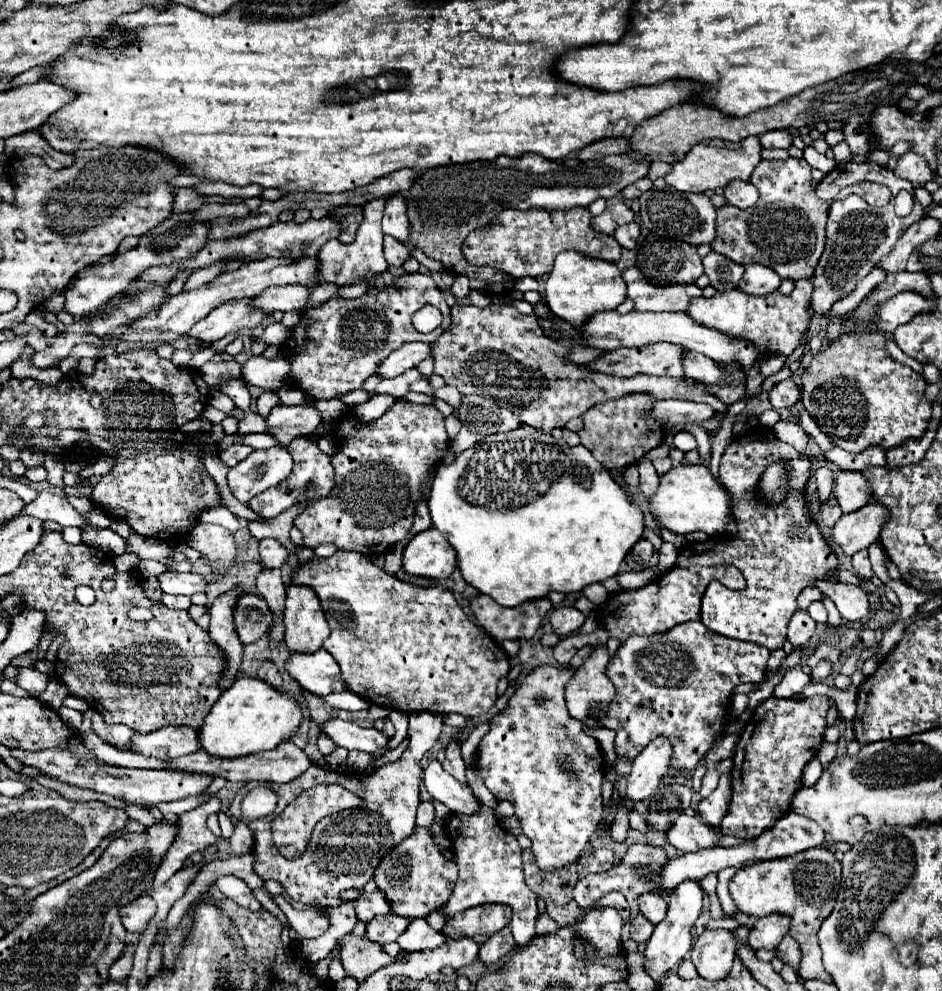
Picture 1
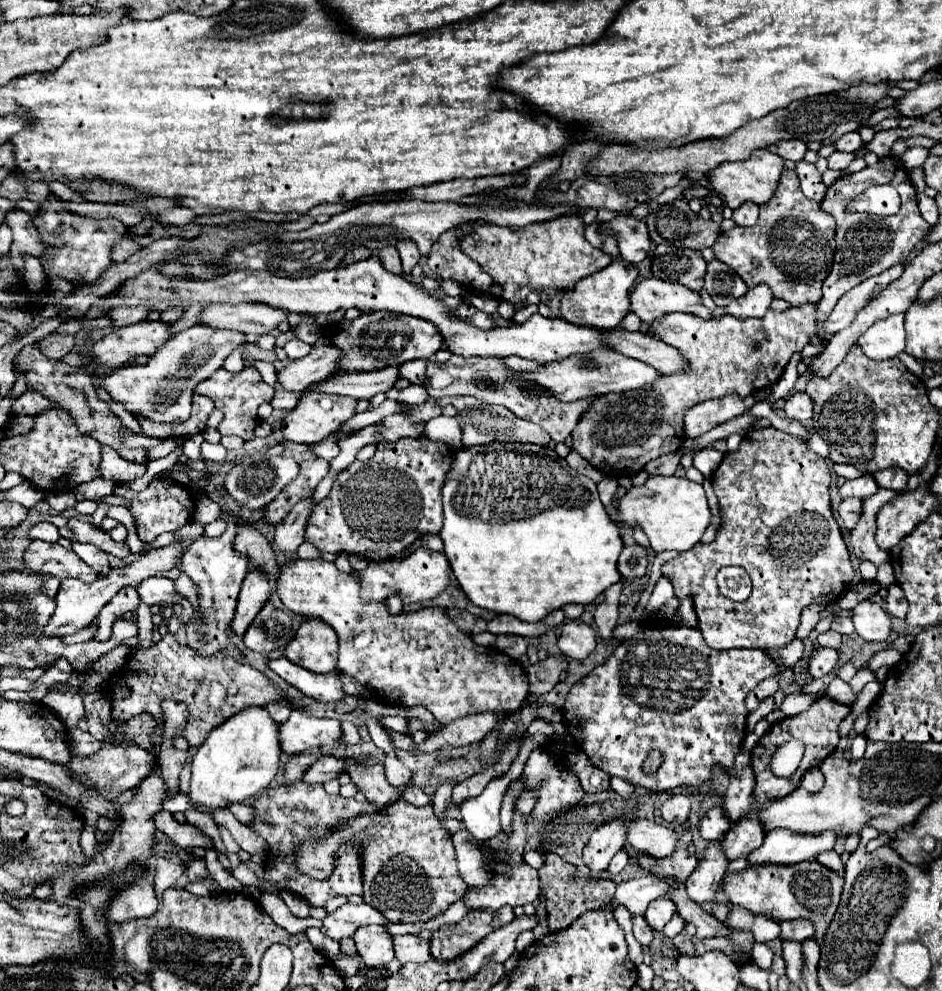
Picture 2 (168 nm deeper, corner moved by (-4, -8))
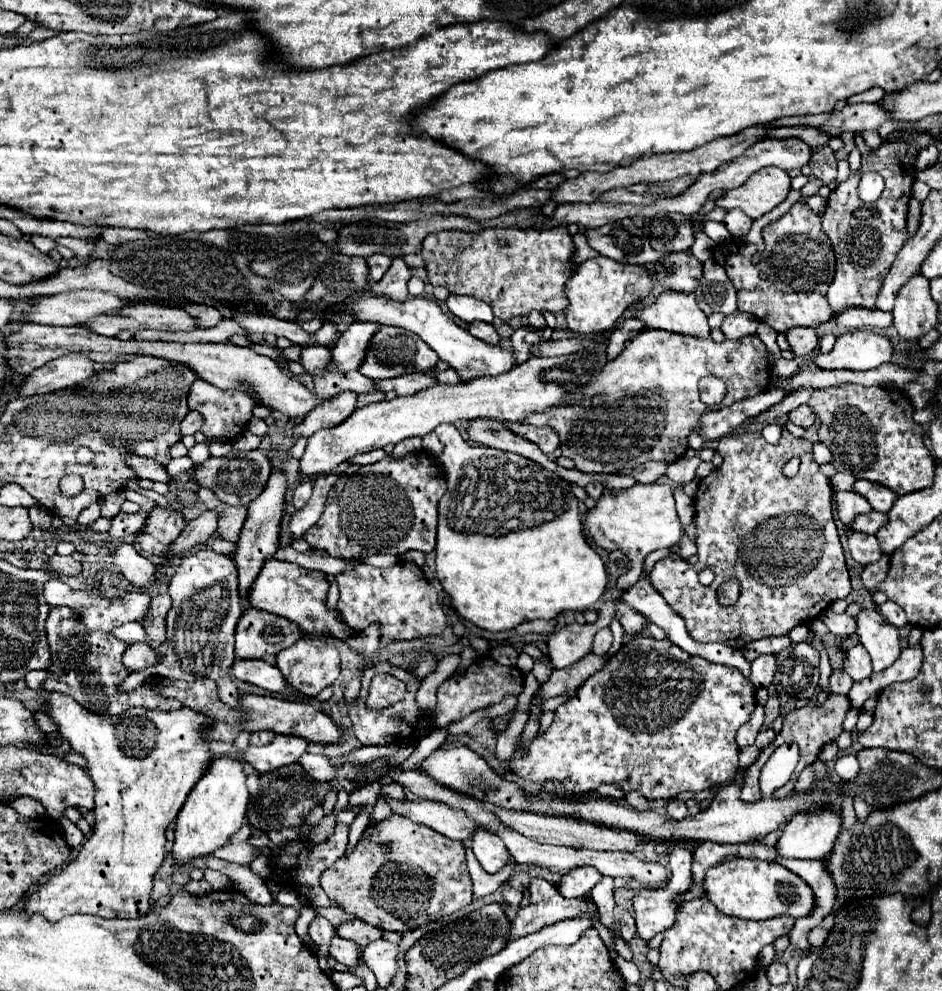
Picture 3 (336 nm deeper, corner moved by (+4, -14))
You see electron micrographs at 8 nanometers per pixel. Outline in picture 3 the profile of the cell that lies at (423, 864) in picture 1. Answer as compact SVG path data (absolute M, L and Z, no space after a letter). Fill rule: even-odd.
M391 816L383 822L369 824L355 846L353 854L339 858L327 872L321 876L321 888L335 902L335 906L371 926L381 930L405 932L415 930L423 924L439 920L457 912L459 908L471 904L473 900L473 884L467 872L465 860L465 844L457 840L449 840L423 824L413 824L403 816ZM383 844L389 844L389 852L381 852Z

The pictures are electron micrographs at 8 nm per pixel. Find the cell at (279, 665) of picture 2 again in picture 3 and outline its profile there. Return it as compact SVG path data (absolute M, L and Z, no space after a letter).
M237 658L231 666L231 676L269 692L281 692L287 688L285 678L281 676L279 668L271 666L265 660L239 660Z

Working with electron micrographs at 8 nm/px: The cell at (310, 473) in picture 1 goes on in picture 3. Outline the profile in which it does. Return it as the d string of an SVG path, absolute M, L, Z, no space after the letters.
M301 482L301 484L295 488L295 492L293 492L293 506L295 506L297 510L303 508L303 506L307 504L307 500L311 498L311 488L313 488L311 482Z

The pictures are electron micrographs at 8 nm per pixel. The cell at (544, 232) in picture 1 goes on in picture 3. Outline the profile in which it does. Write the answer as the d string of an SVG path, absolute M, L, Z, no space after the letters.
M555 226L549 230L487 228L479 234L459 232L459 230L435 232L423 240L421 254L425 260L429 282L433 286L445 286L451 294L465 294L465 296L473 296L483 302L489 302L493 308L493 314L501 318L503 322L509 322L511 318L529 316L531 310L557 314L569 306L565 296L565 282L571 278L575 268L571 264L573 242L565 226Z

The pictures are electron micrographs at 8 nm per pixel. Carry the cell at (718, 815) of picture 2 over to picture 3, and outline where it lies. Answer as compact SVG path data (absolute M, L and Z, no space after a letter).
M677 844L675 850L671 852L671 862L669 862L671 878L669 878L669 882L663 884L663 886L657 886L657 888L643 886L635 894L635 898L633 898L633 908L635 908L633 916L635 916L635 924L637 924L637 936L641 940L649 942L655 934L665 932L665 930L669 930L675 924L675 914L677 914L677 908L679 908L679 898L693 888L691 858L693 858L691 850L685 844Z

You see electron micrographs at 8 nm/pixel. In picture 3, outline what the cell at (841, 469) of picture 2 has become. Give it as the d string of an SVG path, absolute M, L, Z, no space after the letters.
M857 480L853 490L857 494L861 494L873 510L887 514L895 502L897 496L893 496L893 492L889 492L889 488L881 488L881 484L869 484L869 480Z

